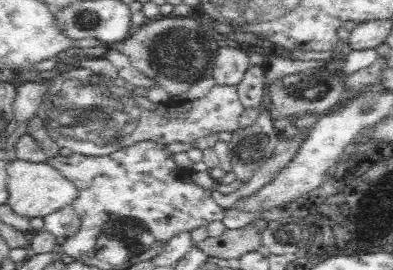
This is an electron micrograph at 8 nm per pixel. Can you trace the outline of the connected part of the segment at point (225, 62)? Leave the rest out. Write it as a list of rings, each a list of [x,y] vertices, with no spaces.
[[[222,44],[215,55],[212,77],[218,85],[237,86],[250,65],[250,58],[236,46]]]

